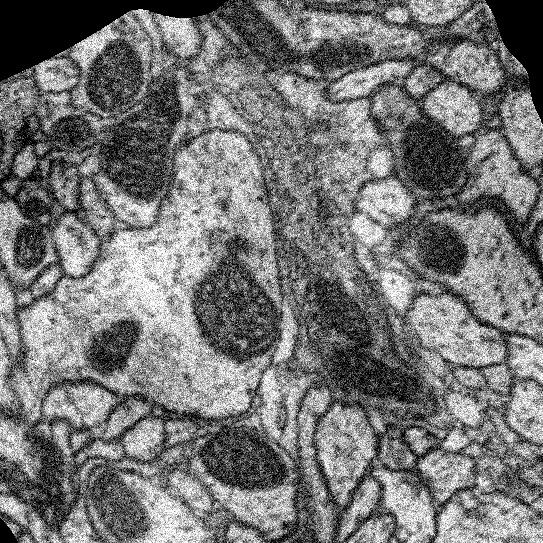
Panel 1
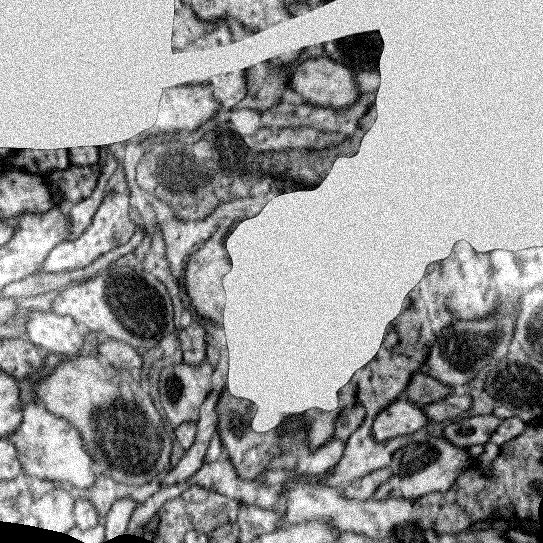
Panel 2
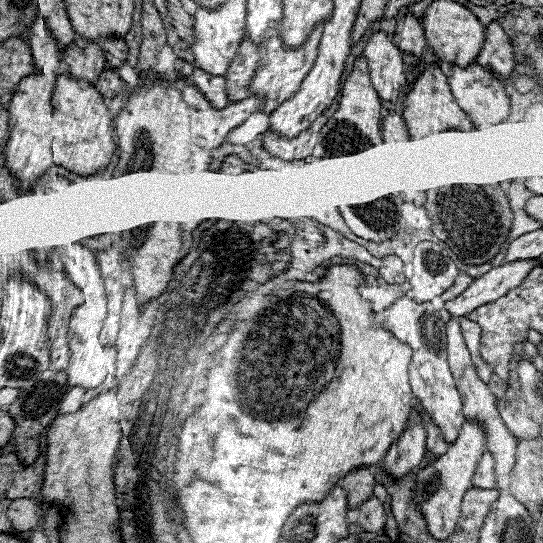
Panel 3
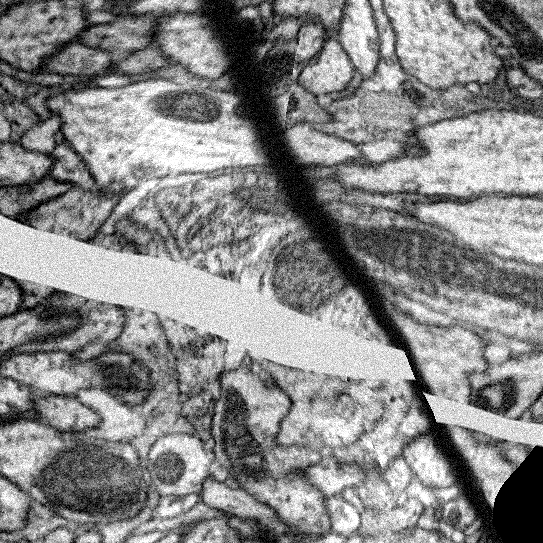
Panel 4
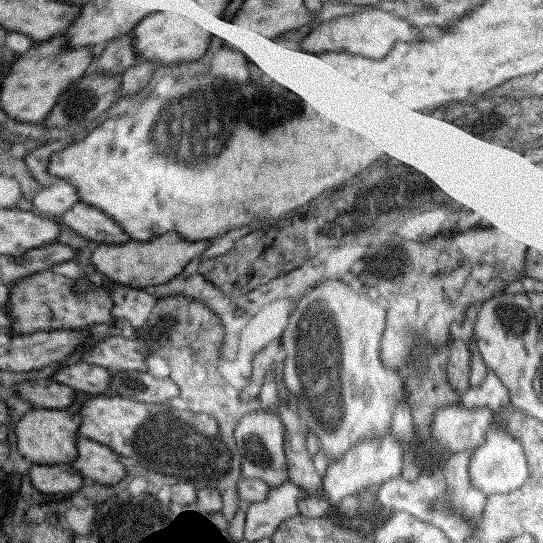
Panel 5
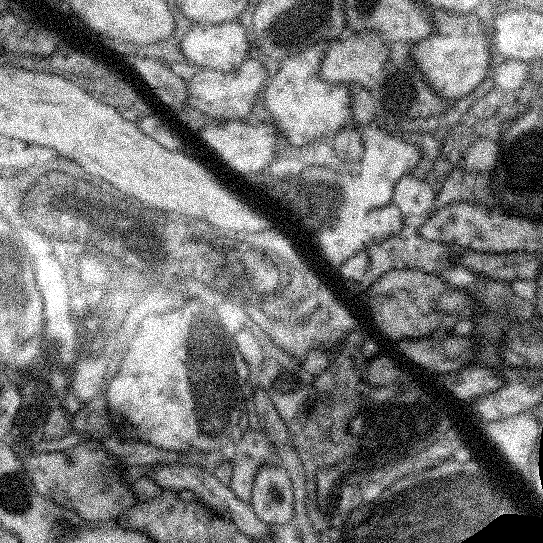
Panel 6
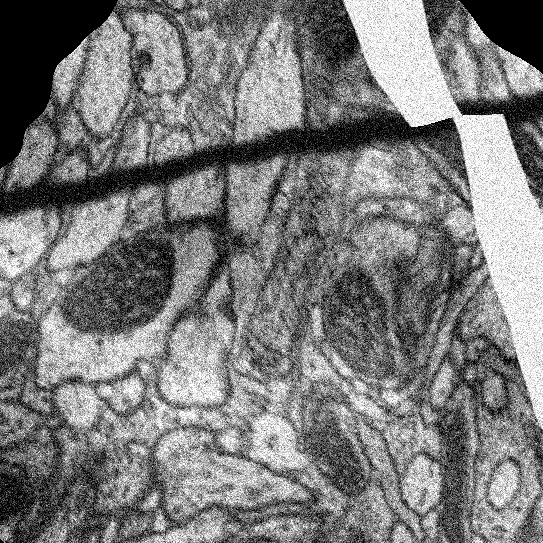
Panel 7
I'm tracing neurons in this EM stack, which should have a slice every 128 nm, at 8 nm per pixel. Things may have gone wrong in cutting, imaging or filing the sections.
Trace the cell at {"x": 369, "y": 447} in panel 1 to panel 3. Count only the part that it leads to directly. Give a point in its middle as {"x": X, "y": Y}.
{"x": 297, "y": 113}

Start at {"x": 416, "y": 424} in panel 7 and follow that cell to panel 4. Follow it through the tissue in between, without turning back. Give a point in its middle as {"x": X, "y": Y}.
{"x": 235, "y": 503}

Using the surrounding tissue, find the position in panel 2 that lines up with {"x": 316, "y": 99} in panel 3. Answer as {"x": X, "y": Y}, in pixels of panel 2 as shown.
{"x": 84, "y": 259}

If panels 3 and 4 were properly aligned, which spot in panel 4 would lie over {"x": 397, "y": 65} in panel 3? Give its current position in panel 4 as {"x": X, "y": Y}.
{"x": 8, "y": 417}

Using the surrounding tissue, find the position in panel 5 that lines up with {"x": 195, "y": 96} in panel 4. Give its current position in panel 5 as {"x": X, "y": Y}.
{"x": 202, "y": 110}

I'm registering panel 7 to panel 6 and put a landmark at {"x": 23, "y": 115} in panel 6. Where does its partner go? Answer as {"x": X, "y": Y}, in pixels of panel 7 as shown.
{"x": 280, "y": 64}

